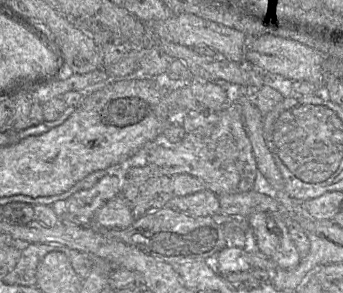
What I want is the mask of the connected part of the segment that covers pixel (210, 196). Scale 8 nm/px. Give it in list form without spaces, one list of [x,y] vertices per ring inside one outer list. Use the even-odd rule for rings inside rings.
[[[207,189],[186,196],[173,196],[165,207],[196,217],[213,216],[220,210],[218,196]]]

